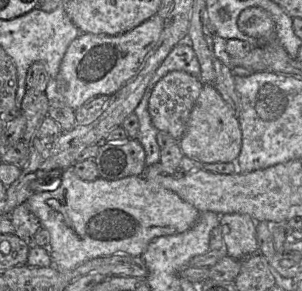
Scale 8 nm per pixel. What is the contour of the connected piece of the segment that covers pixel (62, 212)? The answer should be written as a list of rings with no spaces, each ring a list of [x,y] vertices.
[[[73,166],[57,172],[62,172],[57,176],[61,180],[57,189],[33,193],[25,202],[39,219],[41,227],[50,234],[49,255],[59,272],[71,272],[80,264],[113,254],[141,256],[153,239],[183,233],[190,229],[200,216],[194,206],[156,182],[146,180],[142,175],[119,180],[98,177],[94,181],[84,181],[75,174]]]

